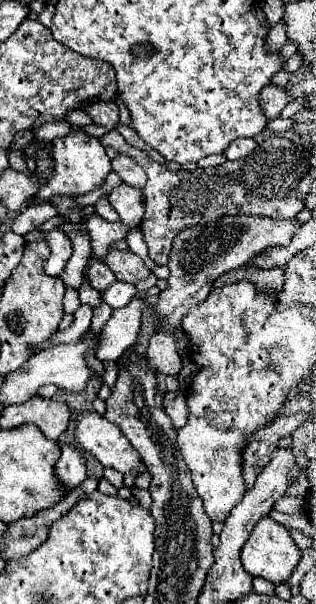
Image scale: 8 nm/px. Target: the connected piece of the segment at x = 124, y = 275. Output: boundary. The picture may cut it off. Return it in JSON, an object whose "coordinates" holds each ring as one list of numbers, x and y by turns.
{"coordinates":[[111,247,109,255,105,257,105,263,115,271,117,279,127,283,137,283,139,279,145,279,151,275,151,271,137,255,133,255,131,251,119,251,117,247]]}

